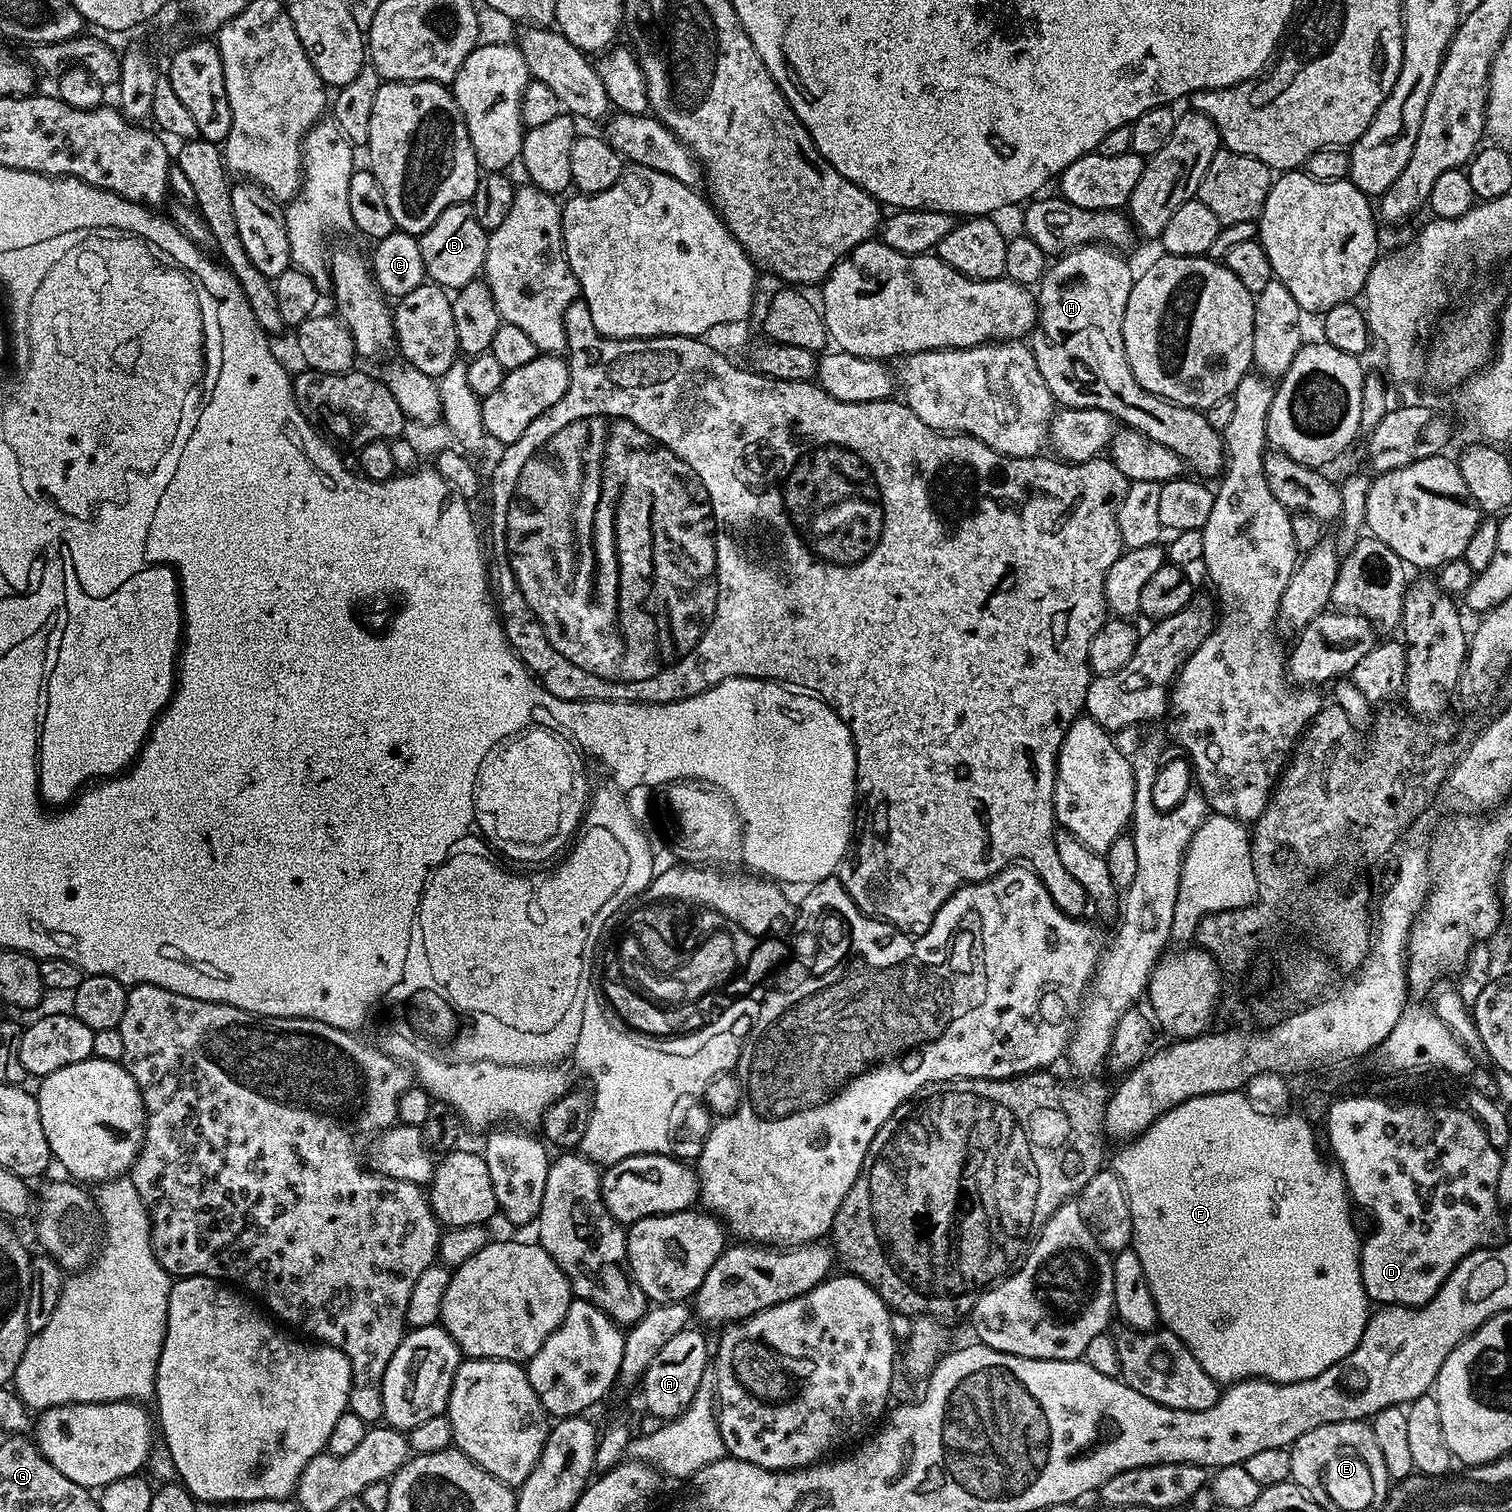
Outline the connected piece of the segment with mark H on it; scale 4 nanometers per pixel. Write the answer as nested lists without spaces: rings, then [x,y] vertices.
[[[1097,242],[1083,244],[1081,248],[1065,252],[1057,259],[1060,260],[1057,264],[1055,261],[1051,265],[1050,271],[1041,278],[1038,285],[1038,315],[1036,327],[1030,333],[1034,362],[1057,405],[1102,410],[1121,425],[1146,434],[1146,438],[1154,438],[1154,442],[1162,442],[1166,450],[1174,450],[1174,454],[1184,459],[1185,465],[1192,467],[1193,464],[1201,472],[1201,477],[1219,477],[1226,467],[1224,437],[1210,426],[1207,415],[1181,404],[1171,404],[1169,400],[1162,400],[1148,392],[1130,370],[1122,338],[1122,322],[1126,314],[1126,302],[1130,298],[1134,271],[1120,256],[1123,255],[1119,251]]]

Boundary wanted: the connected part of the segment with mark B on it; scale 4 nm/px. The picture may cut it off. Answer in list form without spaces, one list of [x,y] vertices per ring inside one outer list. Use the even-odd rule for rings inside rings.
[[[471,203],[455,204],[446,210],[418,237],[424,275],[445,290],[459,290],[483,273],[488,249],[488,233],[478,222]]]

